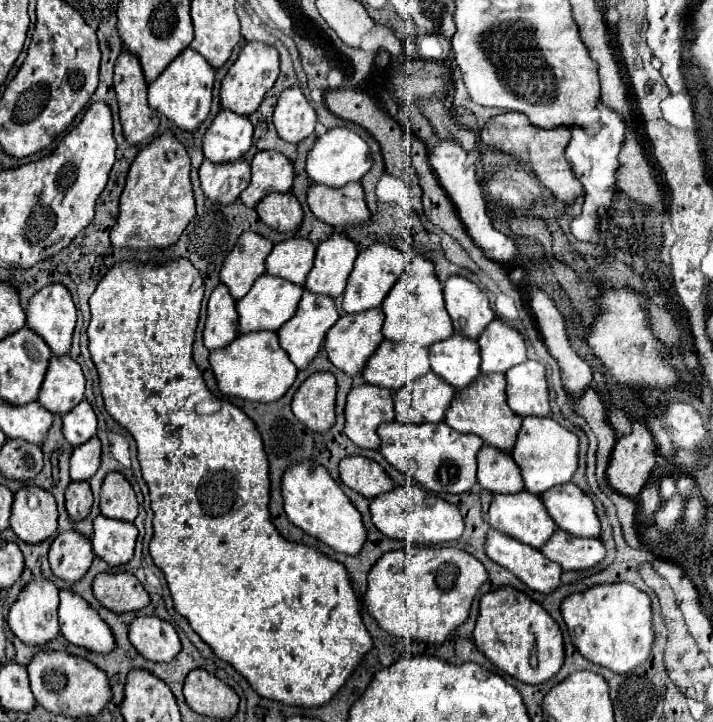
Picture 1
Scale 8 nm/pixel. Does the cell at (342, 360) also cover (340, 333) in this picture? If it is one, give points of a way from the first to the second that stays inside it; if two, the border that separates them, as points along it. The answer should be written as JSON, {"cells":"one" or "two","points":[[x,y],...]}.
{"cells":"one","points":[[346,347]]}

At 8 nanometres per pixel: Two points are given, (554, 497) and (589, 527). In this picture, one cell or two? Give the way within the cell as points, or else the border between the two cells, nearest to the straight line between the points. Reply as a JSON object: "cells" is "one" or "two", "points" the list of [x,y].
{"cells":"one","points":[[588,520]]}

